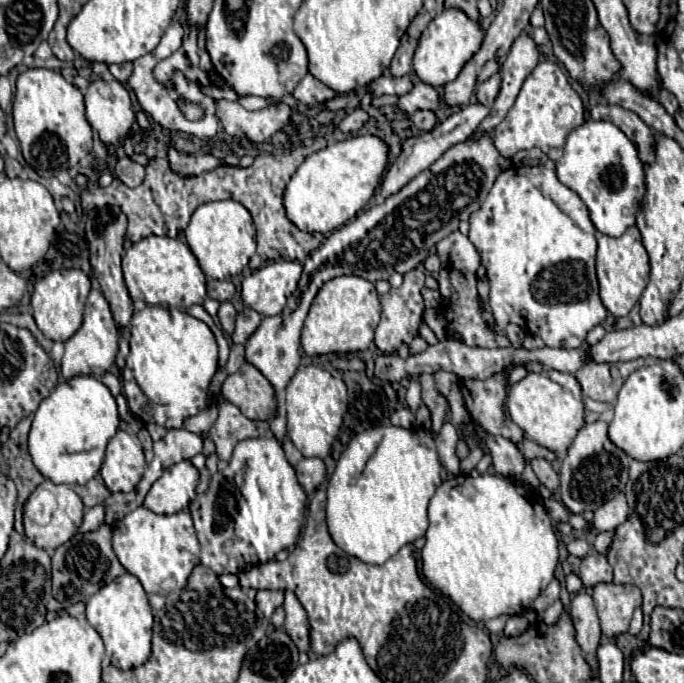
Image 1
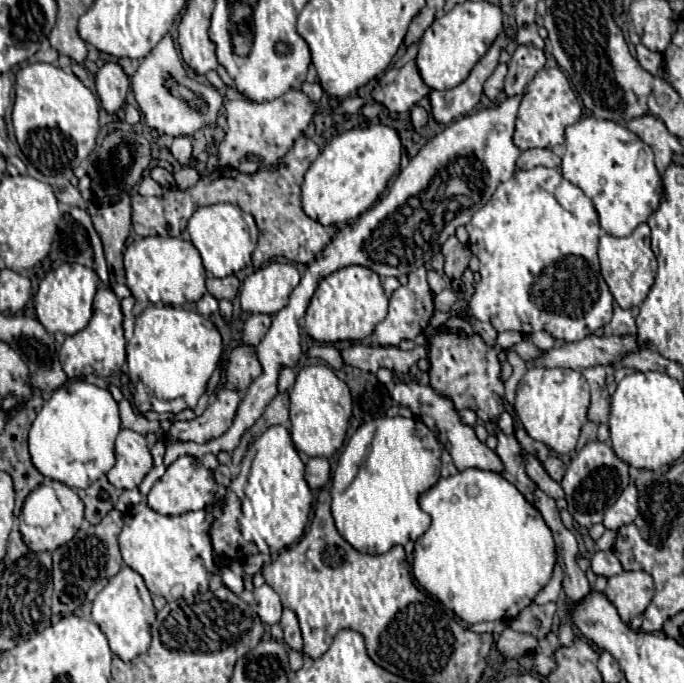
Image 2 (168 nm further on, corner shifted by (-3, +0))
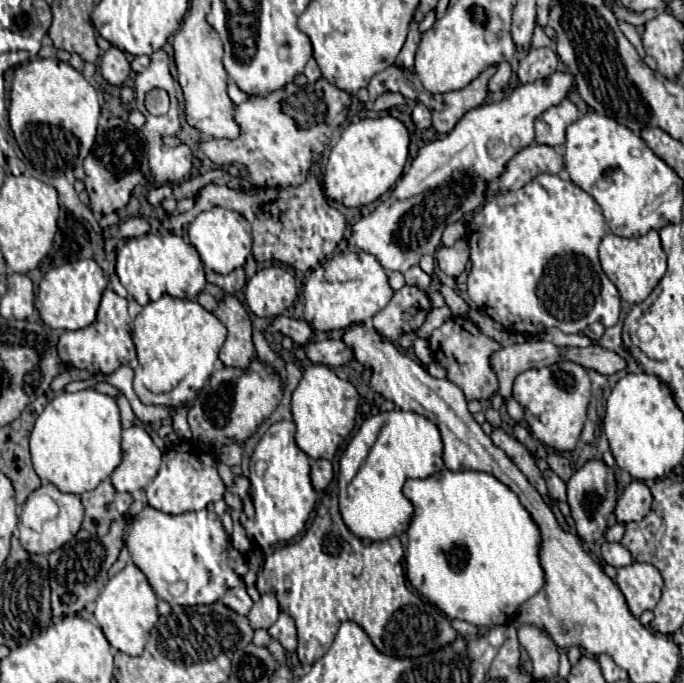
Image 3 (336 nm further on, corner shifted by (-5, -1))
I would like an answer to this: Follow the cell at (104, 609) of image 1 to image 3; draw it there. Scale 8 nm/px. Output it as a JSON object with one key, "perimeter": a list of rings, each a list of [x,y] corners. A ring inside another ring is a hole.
{"perimeter":[[[129,561],[115,577],[111,577],[107,581],[103,593],[95,601],[93,615],[99,623],[99,627],[103,629],[107,641],[111,643],[111,647],[115,647],[131,657],[137,657],[143,653],[149,633],[159,619],[159,613],[157,613],[157,597],[151,589],[151,585],[147,583],[147,577],[133,561]]]}

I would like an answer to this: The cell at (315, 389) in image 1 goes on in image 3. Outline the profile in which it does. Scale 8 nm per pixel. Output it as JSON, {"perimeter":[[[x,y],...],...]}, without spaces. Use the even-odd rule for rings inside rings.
{"perimeter":[[[311,365],[303,371],[303,379],[293,391],[293,421],[297,425],[295,441],[301,451],[313,459],[333,459],[343,439],[349,437],[355,427],[355,415],[359,405],[359,393],[349,383],[339,379],[327,365]]]}

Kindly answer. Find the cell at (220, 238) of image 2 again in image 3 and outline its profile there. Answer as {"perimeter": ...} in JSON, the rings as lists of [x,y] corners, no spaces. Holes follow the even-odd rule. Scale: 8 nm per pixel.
{"perimeter":[[[213,207],[203,211],[191,225],[189,225],[189,241],[197,249],[205,267],[211,267],[215,273],[227,275],[237,267],[243,267],[247,257],[251,255],[251,225],[235,211],[227,211],[221,207]]]}

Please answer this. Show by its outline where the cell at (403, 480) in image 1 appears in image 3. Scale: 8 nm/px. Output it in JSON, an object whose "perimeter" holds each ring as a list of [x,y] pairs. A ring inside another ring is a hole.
{"perimeter":[[[393,409],[367,417],[339,459],[338,500],[345,525],[365,541],[383,541],[391,535],[401,535],[413,515],[413,505],[403,495],[403,483],[405,479],[423,479],[441,471],[441,453],[439,429],[423,415]]]}

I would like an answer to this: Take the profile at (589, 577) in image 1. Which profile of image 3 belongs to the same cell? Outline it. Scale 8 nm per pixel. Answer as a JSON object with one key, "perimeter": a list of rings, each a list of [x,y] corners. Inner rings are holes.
{"perimeter":[[[603,543],[601,547],[601,557],[605,559],[605,563],[613,565],[613,567],[625,567],[633,563],[631,553],[627,551],[627,547],[623,547],[621,543]]]}

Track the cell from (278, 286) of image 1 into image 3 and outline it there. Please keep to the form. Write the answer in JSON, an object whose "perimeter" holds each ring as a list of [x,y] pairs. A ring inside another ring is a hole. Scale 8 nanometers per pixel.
{"perimeter":[[[285,267],[257,271],[245,287],[245,303],[257,317],[275,317],[293,305],[297,285]]]}

